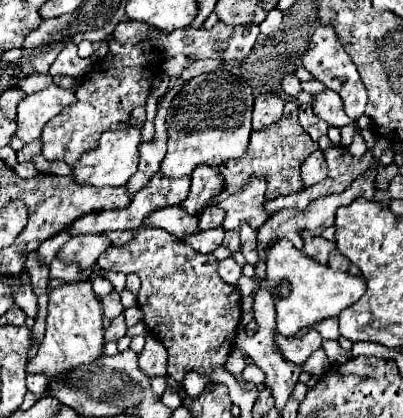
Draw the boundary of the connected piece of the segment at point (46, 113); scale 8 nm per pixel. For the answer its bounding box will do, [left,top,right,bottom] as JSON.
[17,85,75,143]

